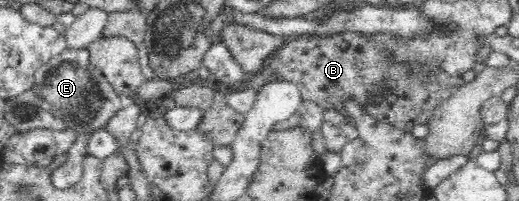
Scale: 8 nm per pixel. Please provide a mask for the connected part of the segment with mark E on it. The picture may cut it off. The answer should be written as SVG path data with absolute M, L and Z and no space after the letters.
M65 49L59 56L40 66L36 70L32 90L40 98L43 107L66 121L68 128L89 127L92 132L98 127L105 128L106 123L123 110L127 102L102 77L102 72L90 65L90 53L87 49Z

